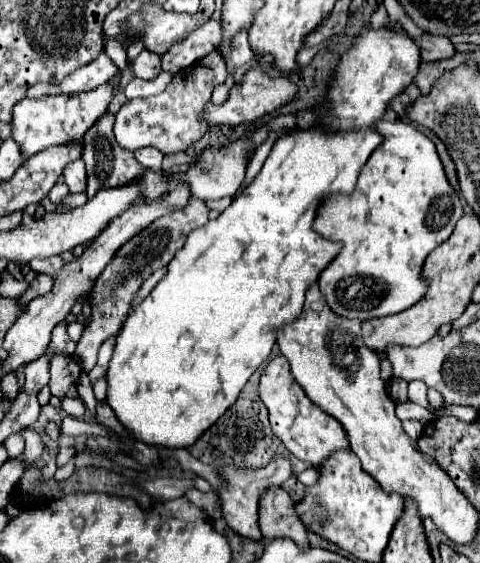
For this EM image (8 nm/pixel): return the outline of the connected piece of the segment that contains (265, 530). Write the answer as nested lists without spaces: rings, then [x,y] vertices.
[[[269,486],[259,502],[259,528],[265,538],[293,538],[299,546],[309,546],[307,530],[295,512],[295,500],[281,488]]]

